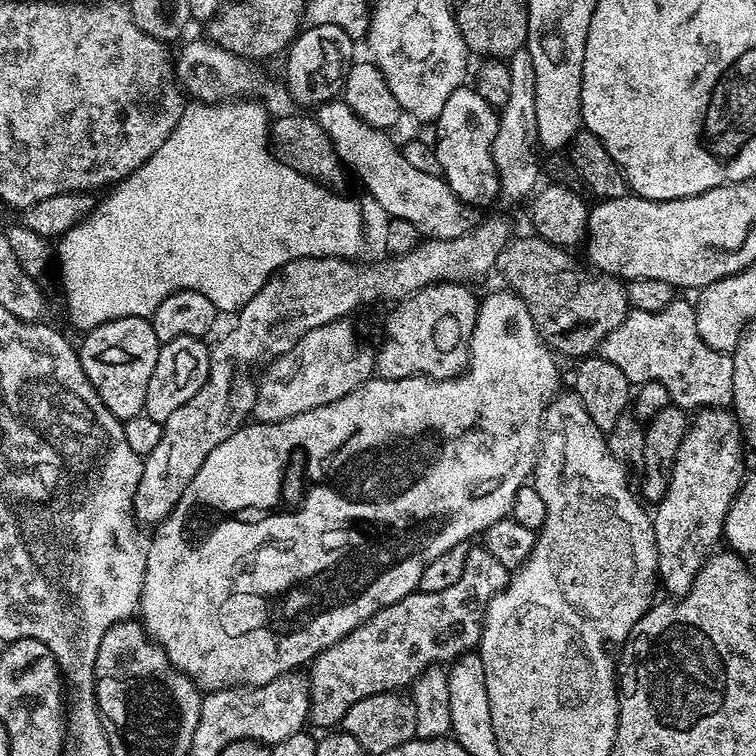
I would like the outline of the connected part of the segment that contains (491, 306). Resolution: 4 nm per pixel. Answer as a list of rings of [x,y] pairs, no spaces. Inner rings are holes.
[[[511,290],[503,291],[492,292],[485,300],[481,299],[479,301],[476,311],[476,325],[472,335],[470,359],[466,371],[459,378],[454,380],[429,380],[427,378],[385,380],[383,378],[373,378],[367,380],[360,388],[356,388],[346,398],[327,404],[322,408],[303,412],[298,416],[292,416],[289,420],[280,420],[276,424],[251,422],[252,424],[246,425],[245,428],[244,425],[237,427],[232,436],[226,438],[226,442],[222,442],[222,446],[218,446],[218,450],[214,450],[214,454],[210,454],[210,458],[206,458],[202,470],[198,470],[198,474],[194,474],[190,486],[186,486],[182,498],[176,503],[171,514],[162,523],[155,525],[153,532],[156,533],[151,533],[148,546],[148,565],[144,575],[144,589],[140,595],[138,612],[142,617],[142,623],[149,637],[168,653],[171,663],[181,672],[184,672],[185,675],[191,677],[201,689],[217,690],[237,686],[259,686],[269,683],[272,679],[278,679],[280,675],[286,672],[297,671],[301,667],[299,664],[305,663],[304,665],[307,665],[315,660],[318,653],[325,652],[330,646],[334,646],[343,636],[354,631],[359,624],[366,622],[374,614],[378,614],[378,610],[382,610],[386,606],[406,598],[411,592],[417,591],[420,586],[422,572],[426,570],[426,566],[430,566],[430,562],[434,562],[434,558],[438,558],[438,554],[465,543],[469,539],[467,536],[477,535],[476,537],[479,537],[488,531],[490,525],[505,519],[511,513],[512,505],[516,502],[516,495],[520,488],[525,487],[527,480],[524,479],[528,475],[528,479],[533,475],[534,467],[532,468],[532,463],[536,460],[536,443],[540,440],[540,419],[543,418],[544,411],[547,410],[548,403],[552,400],[552,395],[560,388],[560,368],[556,365],[555,358],[552,357],[553,349],[549,347],[545,337],[541,336],[540,331],[536,328],[532,311],[528,309],[528,303]]]

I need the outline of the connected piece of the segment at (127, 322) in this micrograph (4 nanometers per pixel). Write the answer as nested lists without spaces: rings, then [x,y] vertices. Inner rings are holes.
[[[143,316],[118,318],[87,329],[83,335],[84,341],[78,344],[80,366],[106,410],[122,422],[141,415],[146,386],[150,386],[150,374],[154,374],[162,343],[154,334],[151,319]]]

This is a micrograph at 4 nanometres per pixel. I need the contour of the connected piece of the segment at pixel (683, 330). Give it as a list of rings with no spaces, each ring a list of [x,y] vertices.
[[[676,298],[672,301],[672,304],[668,308],[662,309],[660,312],[639,312],[629,311],[628,317],[616,327],[615,330],[609,334],[604,343],[600,346],[599,355],[605,356],[610,362],[614,362],[614,366],[618,366],[618,370],[622,370],[622,374],[626,374],[628,383],[633,386],[639,386],[641,384],[649,384],[650,382],[658,382],[666,386],[671,403],[683,410],[701,410],[701,409],[723,409],[725,406],[731,405],[734,400],[734,362],[731,355],[727,352],[719,352],[714,350],[710,346],[706,346],[706,342],[702,342],[702,338],[698,334],[698,322],[696,321],[696,309],[691,303],[688,304],[681,298]]]

